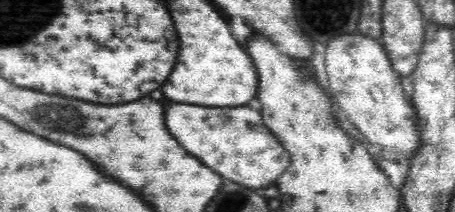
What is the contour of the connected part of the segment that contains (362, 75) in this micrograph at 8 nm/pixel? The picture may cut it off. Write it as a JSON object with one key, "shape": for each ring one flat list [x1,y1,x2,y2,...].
{"shape":[[360,32,342,33,326,44,325,65,330,96,336,100,340,115,348,120,369,144,377,146,386,160,412,160,421,145,412,100,404,99,402,79,389,66,388,55,382,44]]}

